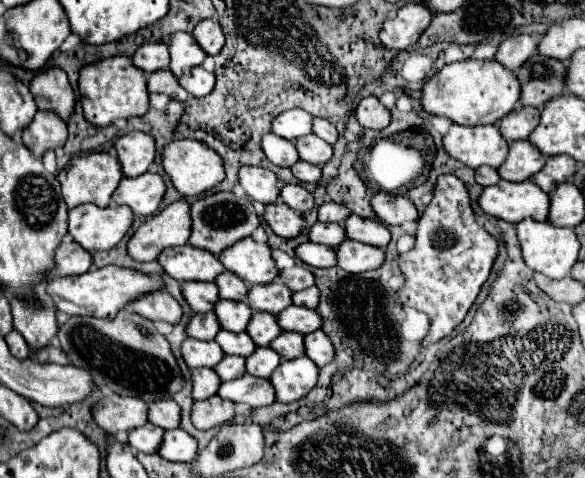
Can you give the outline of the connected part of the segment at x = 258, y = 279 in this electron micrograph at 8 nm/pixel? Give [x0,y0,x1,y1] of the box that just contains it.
[219,238,279,286]

